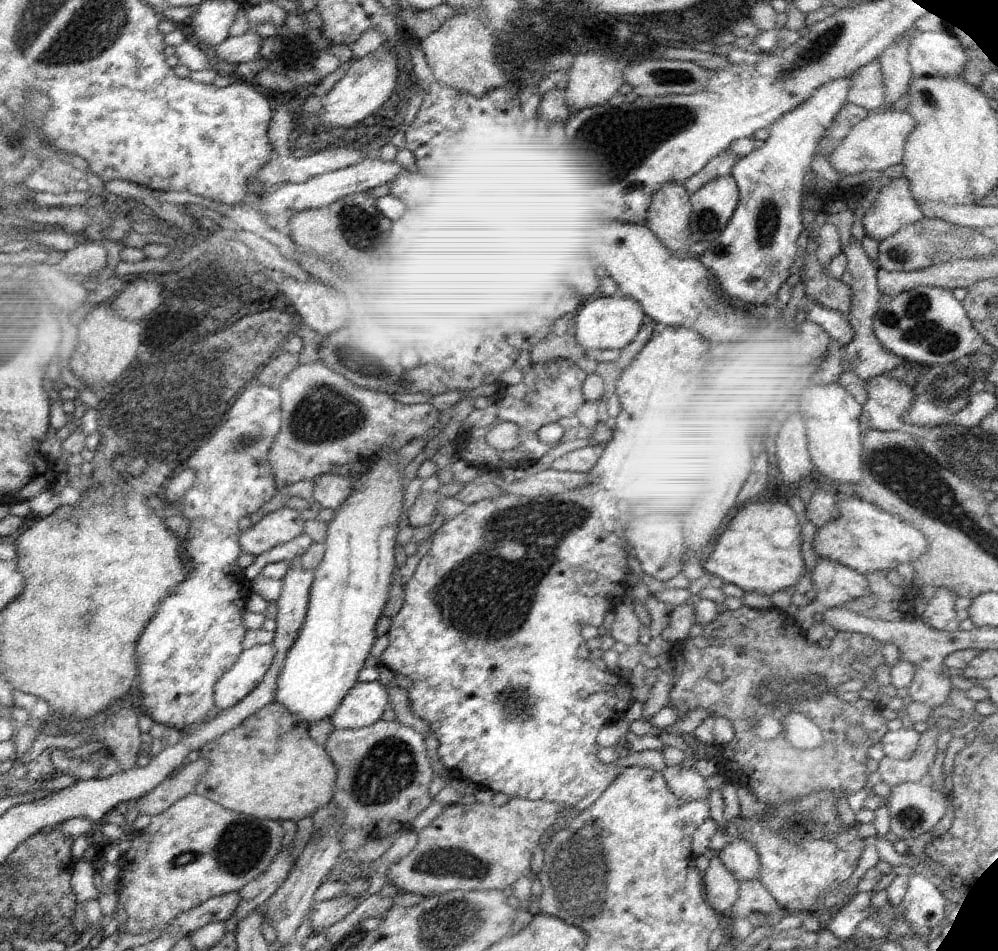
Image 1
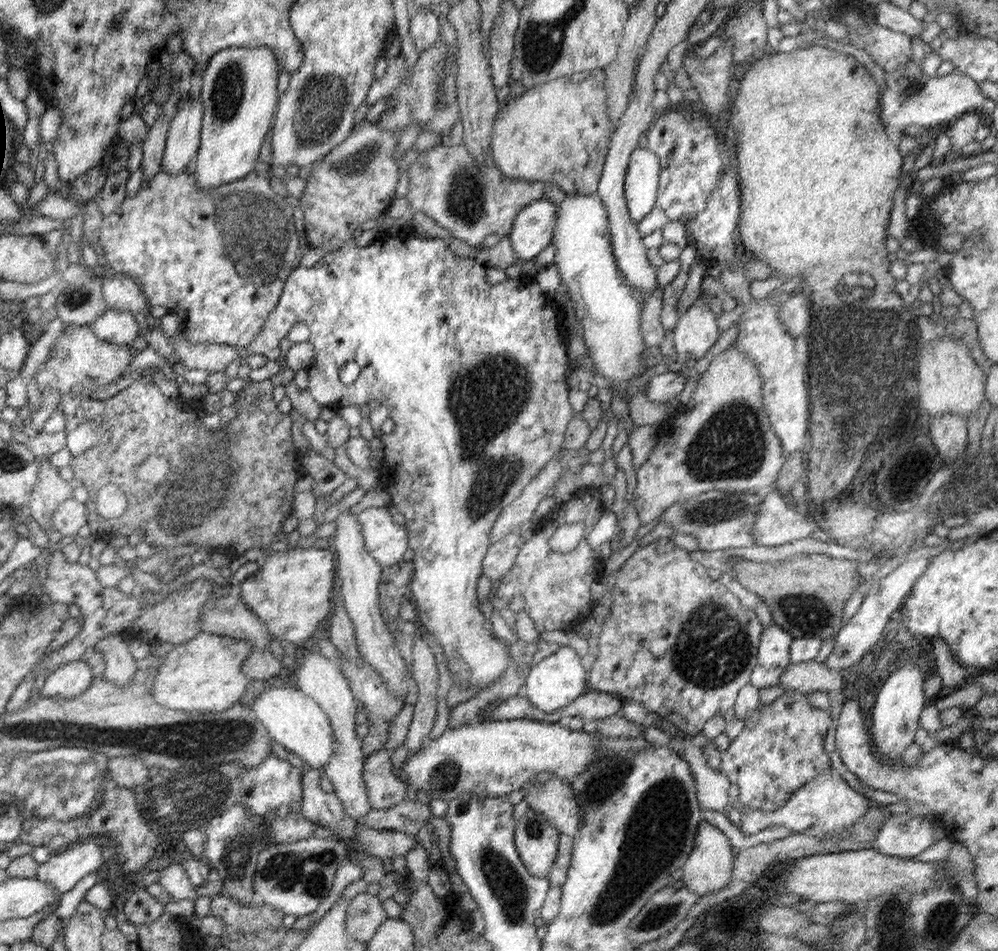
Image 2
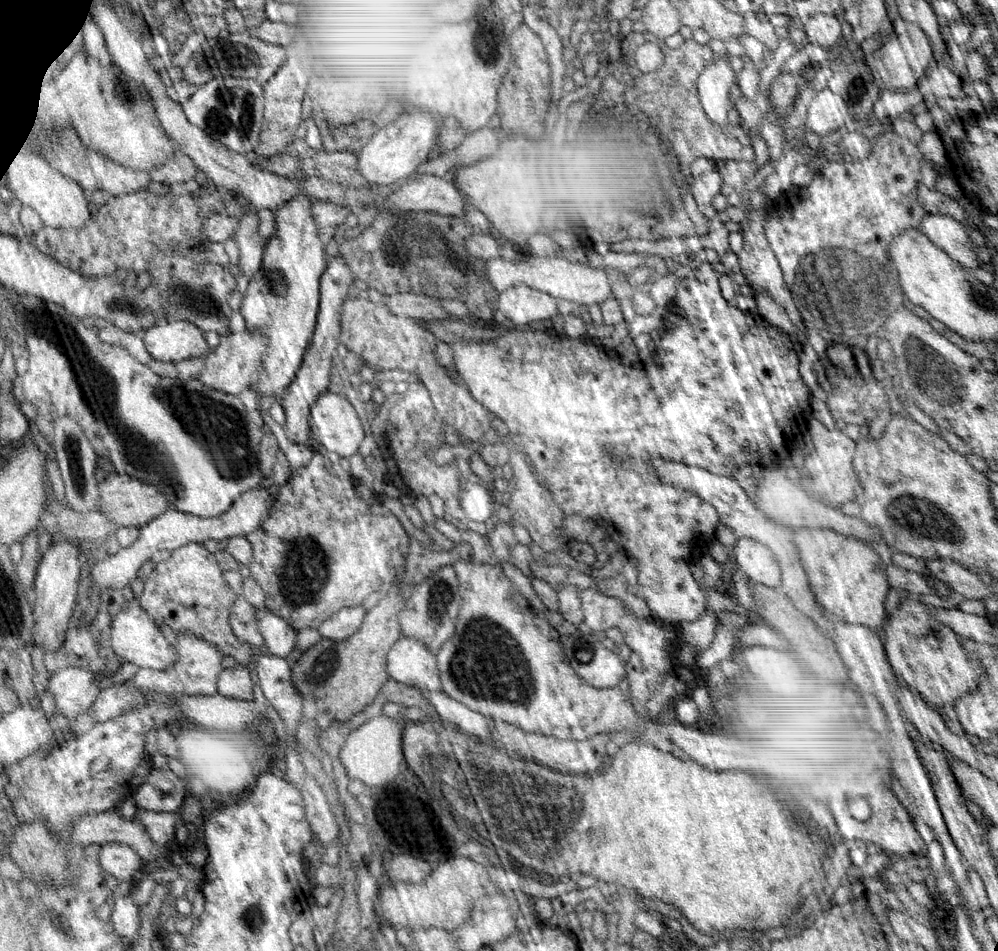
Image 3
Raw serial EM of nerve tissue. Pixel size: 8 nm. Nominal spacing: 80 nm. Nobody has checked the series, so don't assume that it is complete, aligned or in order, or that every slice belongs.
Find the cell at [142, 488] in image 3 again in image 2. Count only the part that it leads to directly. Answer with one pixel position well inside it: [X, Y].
[708, 869]

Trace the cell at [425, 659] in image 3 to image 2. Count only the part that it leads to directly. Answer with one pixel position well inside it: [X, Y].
[776, 524]

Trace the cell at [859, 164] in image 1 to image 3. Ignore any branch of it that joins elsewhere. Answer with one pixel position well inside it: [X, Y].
[61, 204]

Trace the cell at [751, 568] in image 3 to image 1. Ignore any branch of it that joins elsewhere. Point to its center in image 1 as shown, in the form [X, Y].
[362, 706]

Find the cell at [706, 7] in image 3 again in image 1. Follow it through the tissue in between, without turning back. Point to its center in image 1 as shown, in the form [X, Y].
[894, 771]

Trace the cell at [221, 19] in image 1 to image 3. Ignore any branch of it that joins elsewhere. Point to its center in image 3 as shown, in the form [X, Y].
[121, 862]

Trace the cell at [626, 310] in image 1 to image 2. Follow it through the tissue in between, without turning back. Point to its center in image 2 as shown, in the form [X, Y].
[557, 680]

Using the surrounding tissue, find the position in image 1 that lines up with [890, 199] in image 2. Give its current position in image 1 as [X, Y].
[48, 516]

